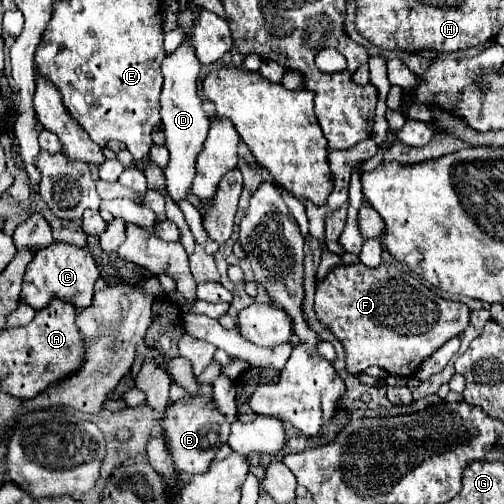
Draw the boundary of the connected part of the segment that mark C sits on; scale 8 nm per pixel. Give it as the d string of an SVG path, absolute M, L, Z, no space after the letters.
M53 242L47 248L41 248L31 264L27 266L27 272L23 276L23 290L19 300L27 306L31 306L33 310L41 310L49 304L49 300L59 298L65 300L67 304L73 304L77 310L83 310L87 306L91 306L91 298L93 298L93 286L99 278L99 270L95 266L93 256L83 250L77 248L73 244L63 244L63 242Z

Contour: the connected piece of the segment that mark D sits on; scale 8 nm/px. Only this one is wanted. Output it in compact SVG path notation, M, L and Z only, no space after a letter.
M183 44L175 50L175 54L165 56L161 64L165 84L161 92L161 118L163 118L163 132L165 132L165 146L169 150L169 162L165 166L165 178L167 178L167 190L175 202L183 200L191 188L191 180L195 176L195 156L199 154L199 148L209 132L209 116L203 110L203 102L197 94L197 78L201 64L191 52L189 44Z

